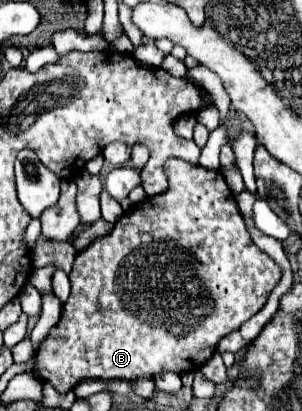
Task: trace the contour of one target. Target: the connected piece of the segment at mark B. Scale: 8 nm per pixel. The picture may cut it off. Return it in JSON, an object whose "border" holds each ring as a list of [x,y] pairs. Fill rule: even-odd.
{"border":[[[169,159],[165,163],[165,173],[169,177],[169,189],[165,193],[155,195],[151,199],[145,199],[135,209],[127,211],[127,215],[123,215],[115,223],[115,227],[113,227],[113,231],[109,235],[95,239],[89,247],[79,251],[77,257],[75,257],[73,269],[69,273],[71,295],[69,295],[69,299],[63,305],[61,319],[49,331],[49,335],[43,339],[39,349],[35,351],[37,375],[43,381],[51,383],[63,395],[73,391],[73,387],[79,385],[83,379],[103,379],[103,381],[125,379],[125,381],[135,381],[139,377],[155,377],[161,371],[187,373],[187,371],[199,369],[213,355],[213,351],[215,351],[215,347],[217,347],[221,337],[225,337],[231,331],[239,329],[241,323],[245,323],[257,311],[261,311],[261,307],[267,303],[269,293],[273,291],[273,287],[281,279],[281,267],[251,241],[251,237],[247,233],[247,227],[243,223],[243,217],[241,217],[241,213],[237,209],[237,203],[235,203],[235,199],[231,199],[233,193],[227,187],[225,177],[219,171],[209,171],[205,167],[191,165],[191,163],[183,161],[183,159]]]}

